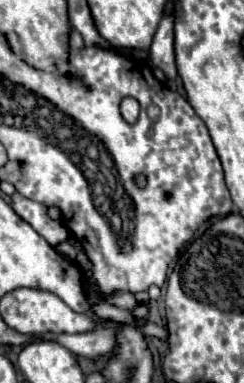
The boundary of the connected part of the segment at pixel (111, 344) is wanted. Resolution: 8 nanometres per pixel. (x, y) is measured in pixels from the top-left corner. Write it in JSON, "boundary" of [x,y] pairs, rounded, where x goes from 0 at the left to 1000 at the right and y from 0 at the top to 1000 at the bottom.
{"boundary":[[[430,836],[430,856],[398,856],[357,872],[176,872],[168,883],[225,888],[234,898],[266,903],[316,930],[398,935],[398,930],[447,930],[471,914],[480,867],[488,867],[488,846]]]}

